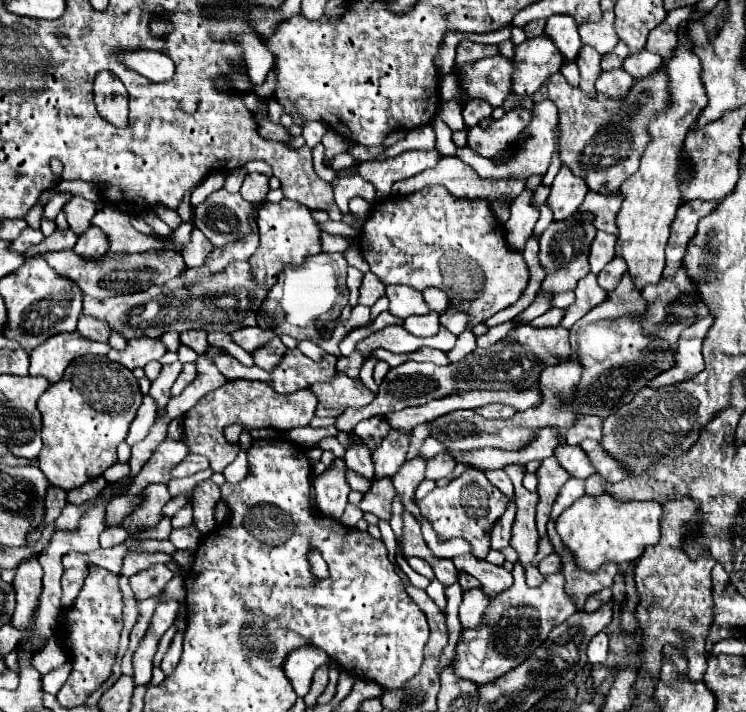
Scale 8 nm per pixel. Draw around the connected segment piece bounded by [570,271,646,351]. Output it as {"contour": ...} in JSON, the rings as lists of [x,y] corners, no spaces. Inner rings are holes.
{"contour":[[[628,271],[624,273],[620,285],[608,295],[608,299],[594,307],[590,313],[586,313],[572,329],[570,329],[570,341],[572,341],[572,349],[576,351],[576,331],[580,325],[584,323],[592,323],[592,321],[600,321],[600,319],[618,319],[622,315],[640,315],[646,311],[646,301],[642,299],[640,291],[636,289],[636,285],[632,283],[632,277],[628,275]]]}

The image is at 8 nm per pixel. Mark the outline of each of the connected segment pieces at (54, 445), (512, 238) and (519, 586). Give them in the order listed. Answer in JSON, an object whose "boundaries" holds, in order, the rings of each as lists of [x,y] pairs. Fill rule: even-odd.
{"boundaries":[[[[84,355],[74,359],[64,377],[50,385],[48,391],[38,399],[38,409],[42,413],[42,441],[44,447],[38,455],[38,465],[50,485],[60,487],[64,491],[72,491],[76,487],[82,487],[84,483],[100,477],[108,467],[116,463],[116,447],[126,439],[130,423],[136,417],[138,407],[142,405],[142,393],[138,379],[128,371],[126,367],[120,367],[120,363],[110,361],[106,355]]],[[[524,189],[512,203],[512,213],[510,219],[504,223],[504,231],[506,231],[506,239],[510,243],[510,247],[514,251],[524,251],[524,243],[526,239],[532,235],[534,225],[540,217],[540,211],[534,207],[532,203],[532,191]]],[[[520,563],[514,565],[514,585],[500,595],[500,599],[490,601],[482,615],[482,625],[474,629],[464,629],[462,641],[456,647],[456,655],[452,661],[454,673],[460,679],[470,679],[476,685],[484,685],[500,675],[508,673],[512,667],[520,665],[544,639],[548,631],[568,619],[568,615],[576,613],[576,605],[572,597],[564,589],[564,575],[554,573],[544,579],[544,583],[536,589],[528,587],[524,581],[524,567]]]]}

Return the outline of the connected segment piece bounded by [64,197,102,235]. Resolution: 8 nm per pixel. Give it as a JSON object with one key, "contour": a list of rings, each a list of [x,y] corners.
{"contour":[[[74,197],[66,207],[64,207],[64,213],[68,217],[69,227],[80,235],[92,221],[94,213],[100,209],[102,205],[98,203],[92,203],[92,201],[86,201],[82,197]]]}

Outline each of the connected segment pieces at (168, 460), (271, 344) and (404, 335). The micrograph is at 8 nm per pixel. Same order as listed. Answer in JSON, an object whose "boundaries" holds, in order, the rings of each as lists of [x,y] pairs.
{"boundaries":[[[[166,437],[160,443],[158,451],[154,451],[150,463],[144,465],[144,469],[140,471],[140,475],[134,479],[134,483],[128,487],[126,493],[138,493],[150,483],[168,483],[170,481],[170,469],[174,465],[178,465],[188,453],[190,451],[188,451],[186,443],[172,441]]],[[[274,337],[270,339],[264,347],[258,347],[252,357],[254,357],[254,365],[262,367],[264,371],[272,371],[272,367],[276,367],[276,363],[282,359],[286,347],[282,345],[280,337]]],[[[390,325],[390,327],[384,327],[384,329],[368,335],[366,339],[362,339],[356,345],[356,349],[362,353],[362,357],[366,361],[366,359],[372,357],[372,353],[376,349],[386,349],[386,351],[392,351],[392,353],[412,353],[412,351],[424,347],[424,345],[426,345],[426,339],[414,337],[404,327]]]]}

